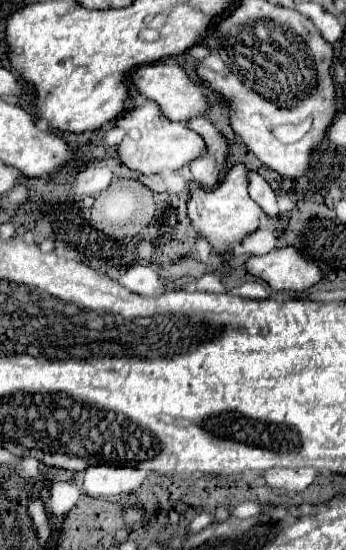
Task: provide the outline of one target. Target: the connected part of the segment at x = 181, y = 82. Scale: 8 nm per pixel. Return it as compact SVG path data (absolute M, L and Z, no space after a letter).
M148 64L148 66L138 66L134 72L130 72L132 76L132 84L136 86L136 90L146 96L148 100L154 100L160 108L160 112L170 118L172 122L186 122L188 118L194 116L202 116L210 106L206 102L206 88L196 82L190 80L186 72L182 72L182 68L178 64Z

